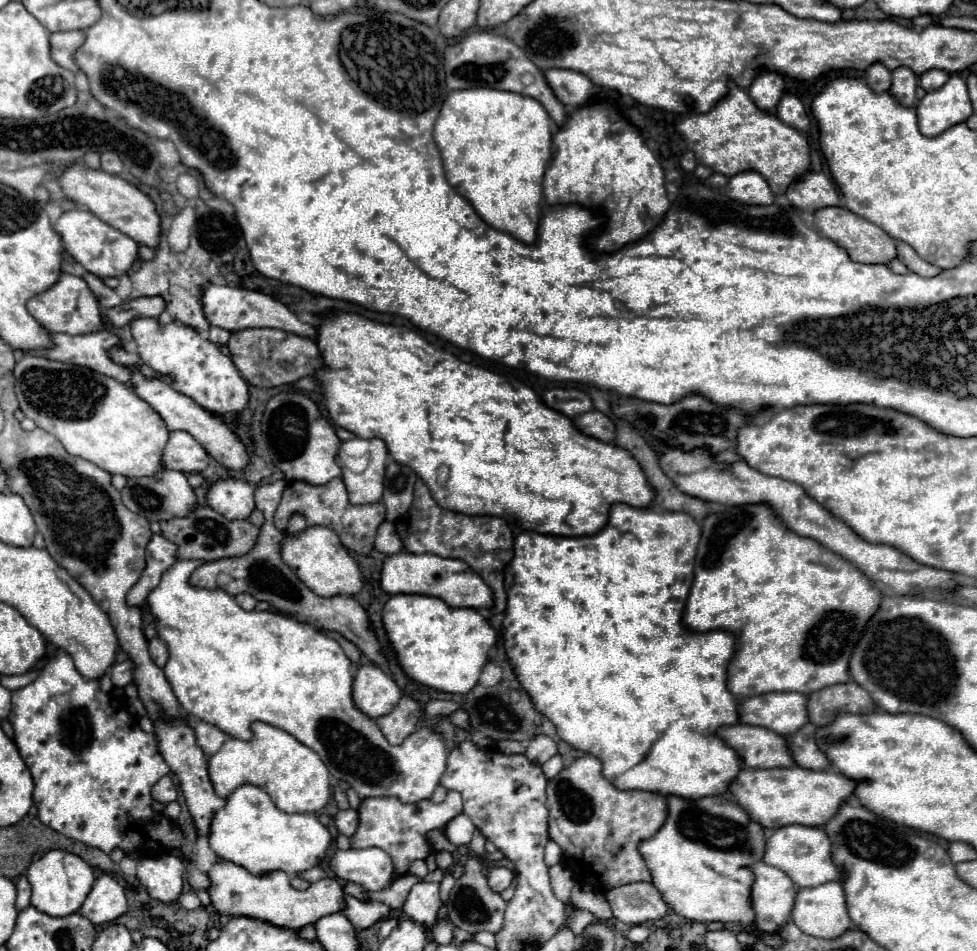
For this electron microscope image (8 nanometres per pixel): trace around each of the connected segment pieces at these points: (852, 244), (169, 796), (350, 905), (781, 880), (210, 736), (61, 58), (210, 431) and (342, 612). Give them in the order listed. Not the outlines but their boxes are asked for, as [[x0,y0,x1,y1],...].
[[814,206,896,264],[152,776,178,804],[342,896,392,930],[752,862,796,932],[194,722,226,756],[50,30,84,72],[108,346,248,470],[190,480,386,668]]

